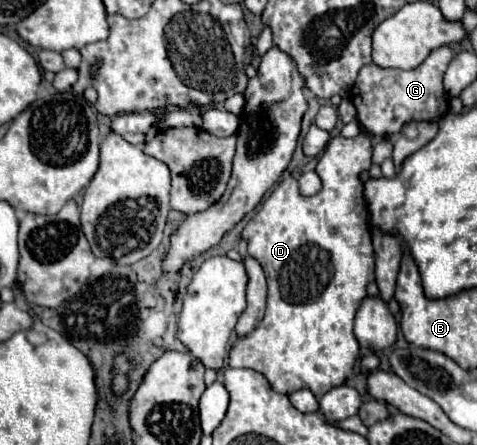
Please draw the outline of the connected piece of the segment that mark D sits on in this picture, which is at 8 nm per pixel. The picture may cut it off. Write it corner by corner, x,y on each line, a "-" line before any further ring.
359,134
355,138
333,136
315,168
323,182
321,192
305,198
299,194
297,180
287,176
277,188
273,188
269,198
243,230
243,238
249,242
249,256
257,258
265,270
269,294
265,318
251,334
235,340
229,350
229,366
261,372
275,392
291,394
307,388
315,398
321,398
331,388
345,384
359,356
359,342
353,336
353,318
361,300
367,296
367,284
375,278
369,214
363,198
363,182
359,178
359,174
369,170
369,166
371,140
367,134

